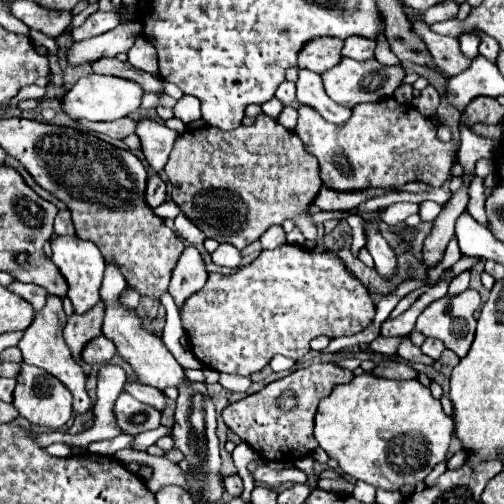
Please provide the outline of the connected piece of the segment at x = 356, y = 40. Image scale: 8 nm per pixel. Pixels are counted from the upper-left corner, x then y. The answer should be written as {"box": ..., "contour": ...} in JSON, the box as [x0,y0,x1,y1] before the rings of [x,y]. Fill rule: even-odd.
{"box":[343,36,375,62],"contour":[[[351,36],[349,40],[345,40],[343,56],[359,60],[359,62],[371,60],[371,58],[375,58],[375,44],[373,44],[373,40],[365,40],[361,36]]]}

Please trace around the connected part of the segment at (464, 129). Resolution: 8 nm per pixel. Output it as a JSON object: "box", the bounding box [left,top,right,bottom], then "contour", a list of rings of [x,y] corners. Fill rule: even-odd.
{"box":[457,126,497,174],"contour":[[[461,126],[459,134],[461,134],[461,146],[459,146],[457,158],[461,160],[461,166],[465,168],[465,174],[475,172],[475,162],[477,160],[493,158],[497,142],[493,142],[491,138],[477,136],[469,126]]]}

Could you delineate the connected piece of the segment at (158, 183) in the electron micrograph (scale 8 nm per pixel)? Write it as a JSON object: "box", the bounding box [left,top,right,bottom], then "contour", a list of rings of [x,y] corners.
{"box":[145,176,167,208],"contour":[[[151,176],[147,180],[147,188],[145,188],[145,204],[149,208],[161,206],[165,202],[167,194],[165,194],[165,182],[161,180],[161,176]]]}

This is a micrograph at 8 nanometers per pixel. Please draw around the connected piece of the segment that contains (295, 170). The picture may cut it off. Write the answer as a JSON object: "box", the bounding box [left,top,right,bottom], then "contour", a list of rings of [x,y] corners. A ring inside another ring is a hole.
{"box":[165,114,323,250],"contour":[[[265,114],[257,116],[253,126],[239,126],[229,132],[213,126],[183,132],[175,140],[165,174],[173,186],[173,202],[197,228],[203,230],[207,238],[213,238],[219,244],[233,244],[237,250],[243,250],[251,242],[259,240],[267,228],[293,220],[305,239],[317,245],[317,228],[307,214],[307,206],[315,200],[323,186],[321,178],[317,176],[317,160],[305,152],[301,138],[295,132],[289,132]]]}

